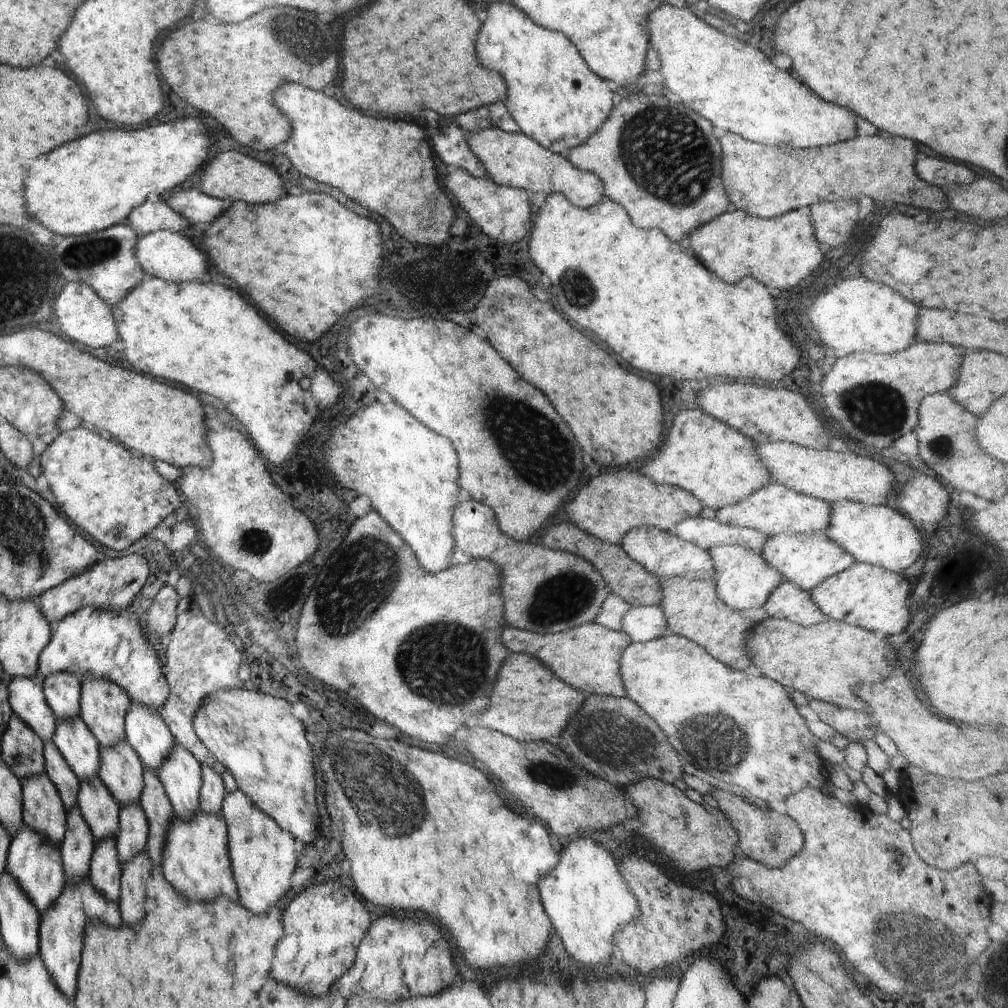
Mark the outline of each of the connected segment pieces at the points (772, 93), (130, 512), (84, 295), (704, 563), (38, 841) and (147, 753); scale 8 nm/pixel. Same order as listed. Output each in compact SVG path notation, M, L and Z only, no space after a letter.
M664 4L648 16L648 34L650 46L654 52L660 54L660 72L664 78L664 86L680 98L684 106L688 106L698 116L706 118L714 126L740 134L746 140L760 142L760 144L788 144L792 148L806 148L806 146L826 146L842 140L854 138L856 132L856 116L836 104L824 102L814 92L810 92L804 84L796 82L788 72L774 68L774 64L756 48L726 36L702 20L694 16L688 6L676 8L672 4Z
M88 430L66 432L52 440L42 452L40 468L60 510L80 530L114 550L124 550L134 544L170 512L176 512L184 501L178 487L156 474L150 462L130 456L120 444L90 434Z
M68 283L64 285L60 294L56 296L56 320L64 336L68 336L74 343L84 344L88 348L110 346L118 340L119 326L117 325L115 310L87 284Z
M650 527L632 528L628 534L624 534L624 540L620 540L619 545L632 560L642 564L646 572L652 572L662 580L678 576L690 579L714 578L714 564L709 552L697 544L678 538L672 532Z
M24 824L17 836L11 836L10 854L7 856L8 872L16 878L20 888L38 908L39 914L56 906L59 896L66 890L64 866L60 856L60 845L52 844L46 836L40 836L34 828Z
M131 703L125 718L125 740L139 754L143 768L150 768L154 774L174 746L172 733L160 711L148 708L148 704Z

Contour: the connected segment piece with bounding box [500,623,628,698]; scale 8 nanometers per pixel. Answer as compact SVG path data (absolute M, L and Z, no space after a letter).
M595 623L582 624L558 634L536 634L529 630L504 628L500 634L504 646L512 653L526 653L534 656L552 670L552 674L564 680L568 686L586 694L604 694L604 696L624 696L620 678L620 656L628 646L628 635Z

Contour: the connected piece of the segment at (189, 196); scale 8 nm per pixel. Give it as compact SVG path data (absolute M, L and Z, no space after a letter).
M188 188L172 192L165 203L174 210L180 212L190 224L208 224L212 222L218 214L224 212L228 206L226 200L220 200L208 196L201 189Z

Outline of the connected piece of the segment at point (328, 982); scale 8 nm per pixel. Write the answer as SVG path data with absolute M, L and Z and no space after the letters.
M326 882L310 886L304 892L300 892L284 910L282 922L284 922L284 936L278 946L276 960L272 962L270 978L274 982L282 982L284 986L290 986L310 996L324 996L335 980L338 980L344 972L348 972L348 968L352 966L356 946L370 928L370 914L346 886L342 886L340 882Z

